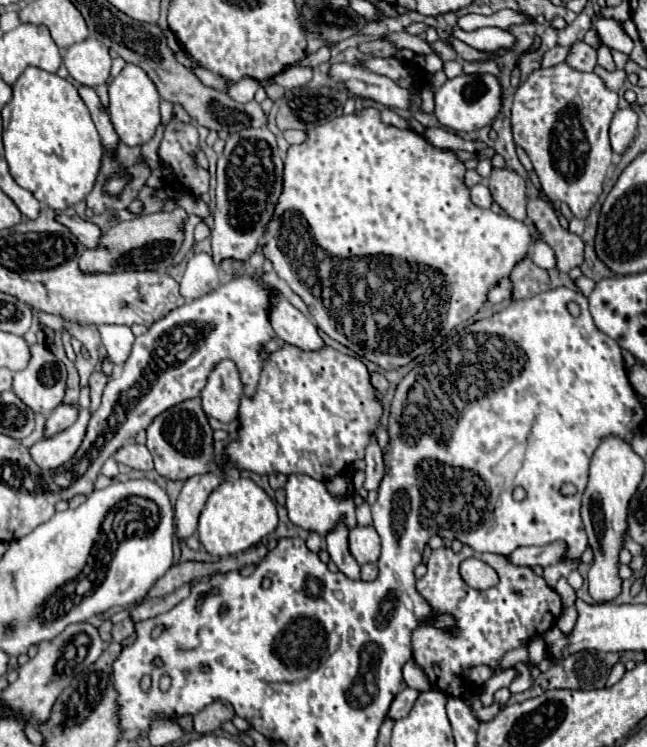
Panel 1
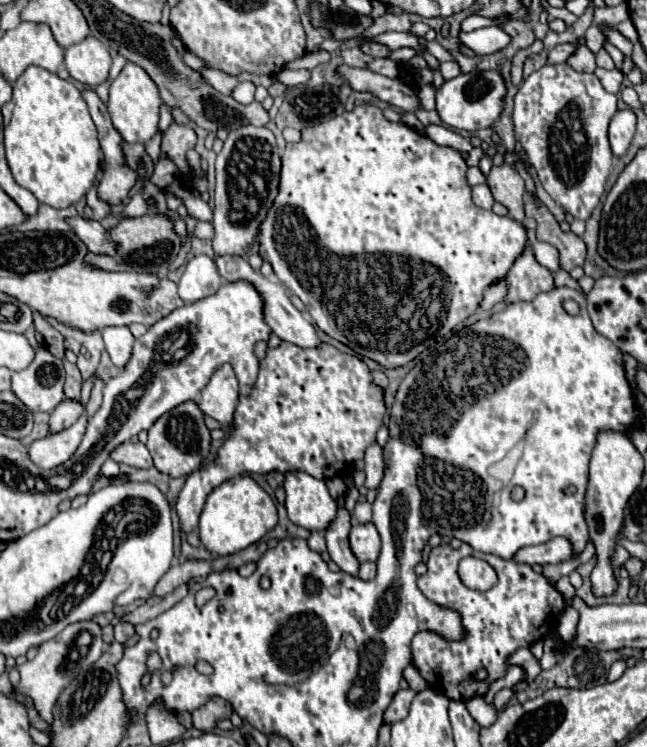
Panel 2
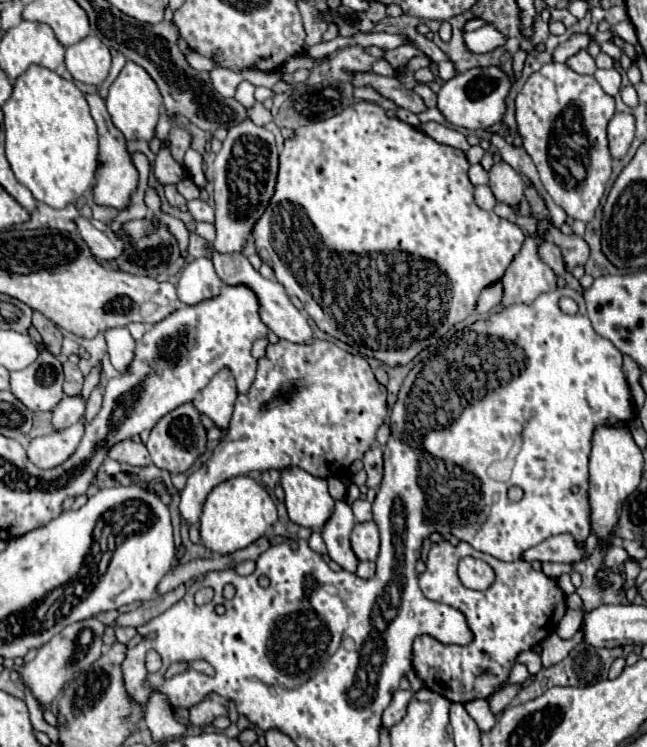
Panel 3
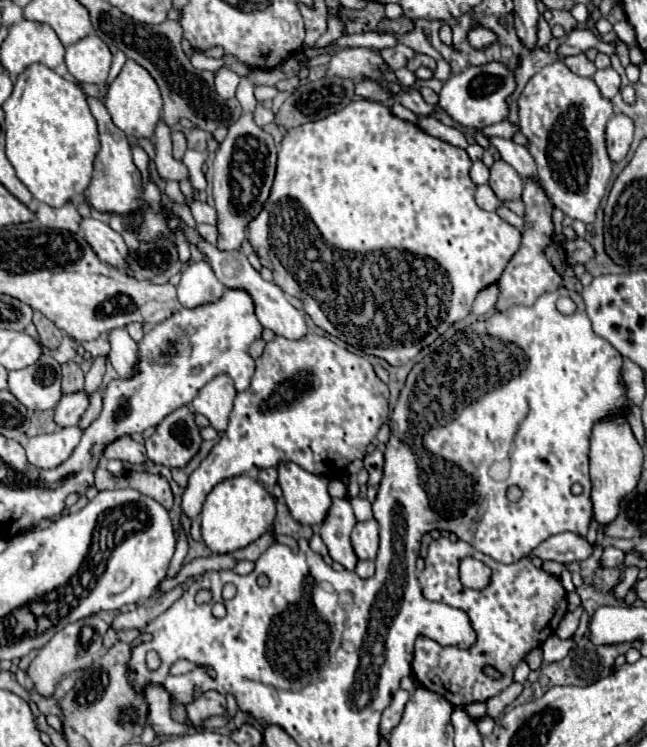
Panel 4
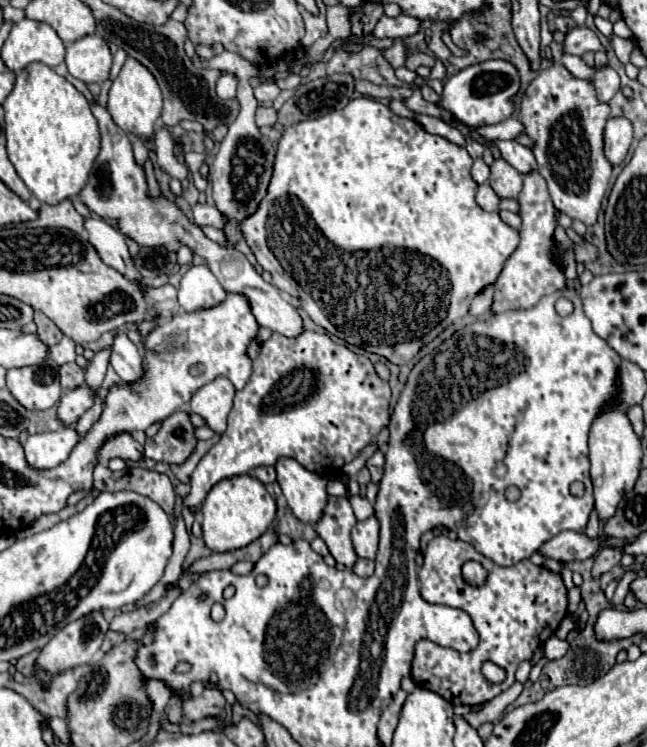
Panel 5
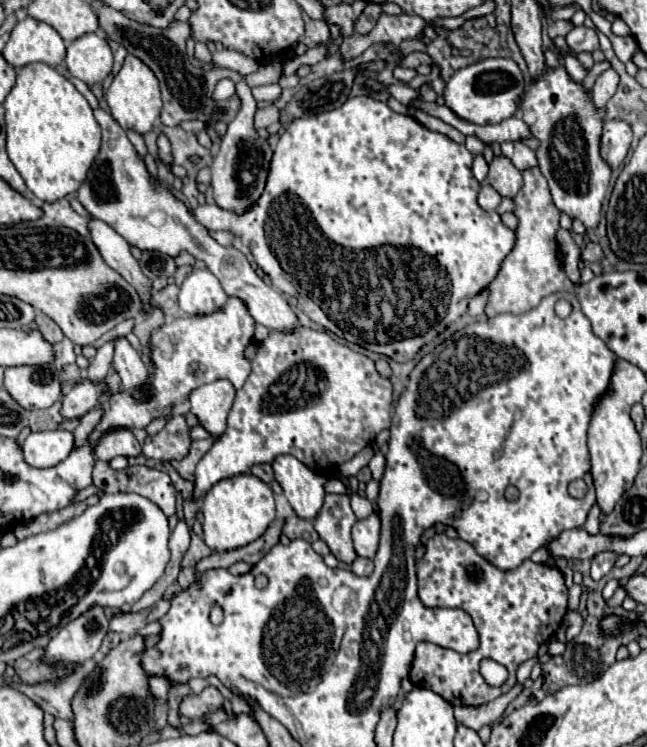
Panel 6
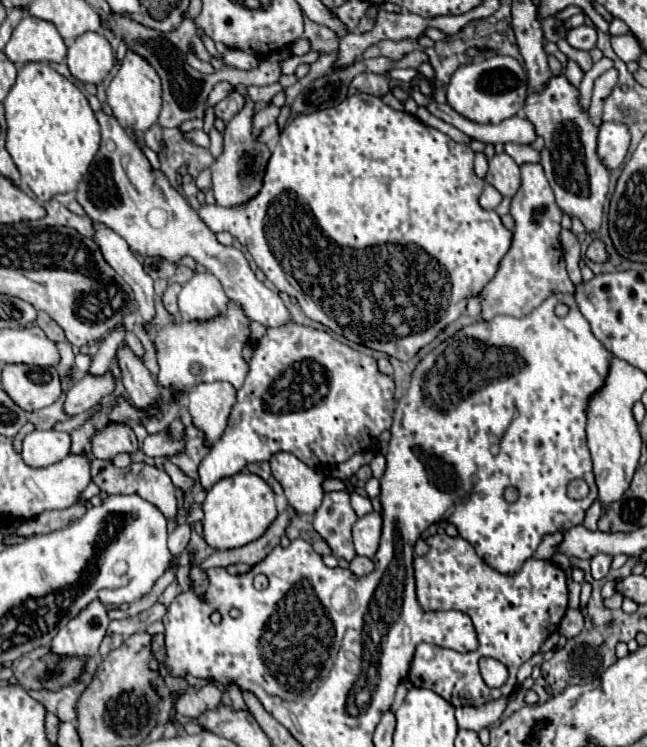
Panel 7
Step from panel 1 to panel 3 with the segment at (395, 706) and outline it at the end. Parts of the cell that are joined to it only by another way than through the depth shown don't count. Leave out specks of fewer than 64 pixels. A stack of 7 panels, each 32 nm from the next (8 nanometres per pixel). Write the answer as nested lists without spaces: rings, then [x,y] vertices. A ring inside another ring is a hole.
[[[398,690],[390,702],[390,706],[384,710],[382,714],[382,728],[390,730],[394,724],[398,724],[402,718],[404,718],[404,712],[406,712],[406,706],[410,702],[410,698],[414,696],[412,690]]]

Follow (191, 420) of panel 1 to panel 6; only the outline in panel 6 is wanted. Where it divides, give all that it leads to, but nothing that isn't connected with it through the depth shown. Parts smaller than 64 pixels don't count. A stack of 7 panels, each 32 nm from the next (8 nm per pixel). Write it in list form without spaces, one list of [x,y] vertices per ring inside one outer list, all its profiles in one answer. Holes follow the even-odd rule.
[[[174,416],[164,430],[154,436],[148,436],[142,446],[142,454],[146,458],[170,462],[174,458],[182,458],[188,454],[190,448],[190,434],[188,426],[182,416]]]

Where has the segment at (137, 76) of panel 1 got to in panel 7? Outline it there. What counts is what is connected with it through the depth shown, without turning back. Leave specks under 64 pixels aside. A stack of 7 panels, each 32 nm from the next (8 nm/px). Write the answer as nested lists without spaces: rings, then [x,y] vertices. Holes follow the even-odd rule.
[[[128,50],[118,74],[112,78],[110,86],[106,88],[108,104],[116,116],[116,120],[134,132],[144,132],[152,124],[156,124],[160,108],[162,108],[162,82],[158,72],[152,68],[152,64],[136,54],[134,50]]]

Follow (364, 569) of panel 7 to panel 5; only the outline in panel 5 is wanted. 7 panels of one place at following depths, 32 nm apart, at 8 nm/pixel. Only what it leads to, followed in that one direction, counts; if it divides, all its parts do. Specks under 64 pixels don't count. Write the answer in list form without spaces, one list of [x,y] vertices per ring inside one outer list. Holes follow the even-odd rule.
[[[358,558],[356,564],[354,564],[354,568],[352,568],[352,572],[358,574],[358,576],[372,576],[374,562],[372,560],[366,560],[366,558]]]

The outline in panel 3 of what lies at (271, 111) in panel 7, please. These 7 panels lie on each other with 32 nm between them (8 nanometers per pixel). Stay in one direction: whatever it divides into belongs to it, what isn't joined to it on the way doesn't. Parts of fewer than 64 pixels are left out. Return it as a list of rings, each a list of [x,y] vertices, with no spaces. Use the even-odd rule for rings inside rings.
[[[256,102],[250,110],[246,110],[246,116],[248,116],[248,118],[252,118],[252,122],[254,122],[254,124],[258,124],[258,126],[266,126],[266,124],[272,120],[270,110],[266,110],[260,102]]]

